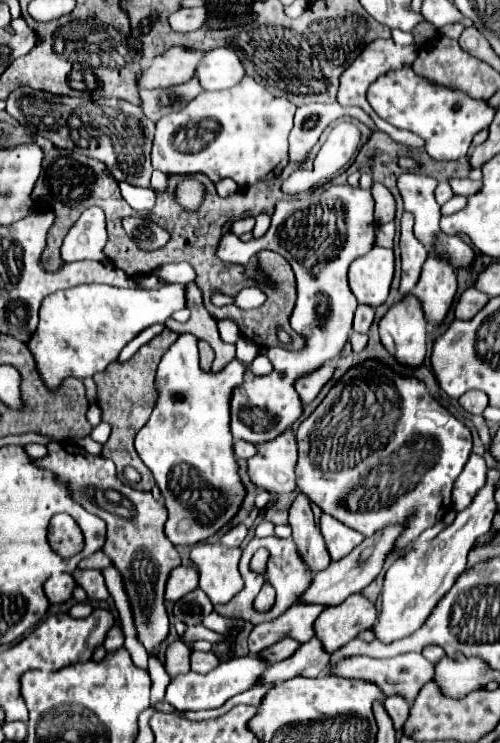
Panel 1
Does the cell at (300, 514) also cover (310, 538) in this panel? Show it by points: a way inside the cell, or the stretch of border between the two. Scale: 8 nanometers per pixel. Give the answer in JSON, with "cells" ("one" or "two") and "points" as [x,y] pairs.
{"cells":"one","points":[[306,526]]}

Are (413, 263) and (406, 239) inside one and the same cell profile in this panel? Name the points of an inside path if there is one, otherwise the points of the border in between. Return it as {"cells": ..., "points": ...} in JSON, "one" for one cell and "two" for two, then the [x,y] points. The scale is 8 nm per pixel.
{"cells":"one","points":[[411,251]]}

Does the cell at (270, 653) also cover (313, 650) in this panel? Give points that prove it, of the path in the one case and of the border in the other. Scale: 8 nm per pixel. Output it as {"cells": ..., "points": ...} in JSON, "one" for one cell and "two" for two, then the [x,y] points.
{"cells":"two","points":[[269,662],[275,663],[281,662],[281,660],[289,659],[289,656],[293,656],[293,654],[301,647],[301,644]]}

